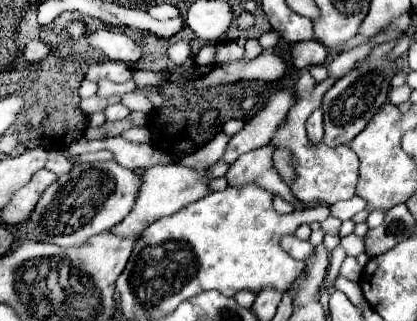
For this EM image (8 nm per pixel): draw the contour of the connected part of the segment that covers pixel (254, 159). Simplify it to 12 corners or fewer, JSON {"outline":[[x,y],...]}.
{"outline":[[273,144],[239,156],[227,172],[229,186],[257,182],[303,210],[271,164]]}

